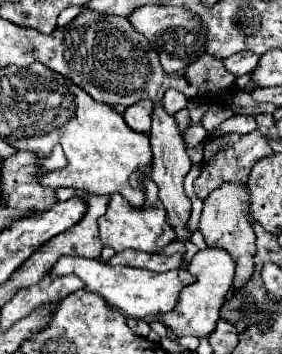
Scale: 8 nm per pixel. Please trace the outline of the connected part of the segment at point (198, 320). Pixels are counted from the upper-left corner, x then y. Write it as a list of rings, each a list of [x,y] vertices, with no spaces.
[[[203,249],[203,251],[197,251],[197,255],[191,259],[191,265],[187,267],[187,271],[191,271],[197,277],[197,281],[181,291],[179,303],[173,313],[159,315],[157,319],[165,323],[169,329],[173,329],[177,337],[185,337],[185,335],[207,337],[215,329],[215,323],[219,321],[219,309],[225,303],[227,291],[233,285],[235,261],[223,249]]]

